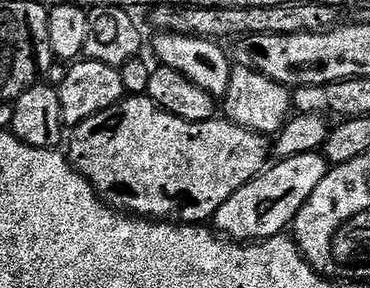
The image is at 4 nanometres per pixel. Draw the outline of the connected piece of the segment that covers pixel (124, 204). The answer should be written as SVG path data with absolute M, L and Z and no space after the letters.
M143 93L140 94L134 95L133 98L132 95L126 96L118 104L106 108L106 112L98 112L98 116L90 116L90 120L82 120L82 124L78 124L71 131L72 143L69 144L68 150L66 149L66 157L71 162L72 167L96 189L100 199L107 202L113 210L149 220L163 220L177 224L204 224L215 219L218 208L222 208L222 204L226 204L226 200L230 200L230 196L234 196L234 192L238 192L238 188L242 188L251 178L256 177L269 165L270 142L265 135L255 134L252 130L242 128L220 116L205 122L182 120L178 116L163 110L153 98L149 98Z

